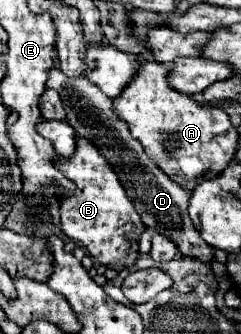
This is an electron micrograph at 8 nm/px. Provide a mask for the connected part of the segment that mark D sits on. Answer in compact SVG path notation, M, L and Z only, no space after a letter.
M52 68L48 72L48 88L54 88L64 102L66 108L66 120L76 130L76 134L92 140L100 152L108 158L112 168L116 170L128 198L132 198L138 214L144 218L144 224L148 228L156 228L160 234L172 238L176 242L178 250L184 256L200 258L202 262L210 262L214 258L212 248L200 238L198 230L192 226L192 220L188 218L188 198L190 192L186 192L182 186L178 186L166 172L162 172L144 152L140 142L132 138L128 124L120 122L116 118L116 112L112 110L112 100L86 76L68 78L60 68Z

